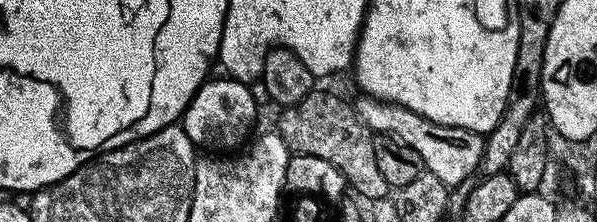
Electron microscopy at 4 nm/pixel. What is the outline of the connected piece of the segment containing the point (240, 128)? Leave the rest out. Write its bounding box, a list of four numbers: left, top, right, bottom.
[182,78,256,150]

